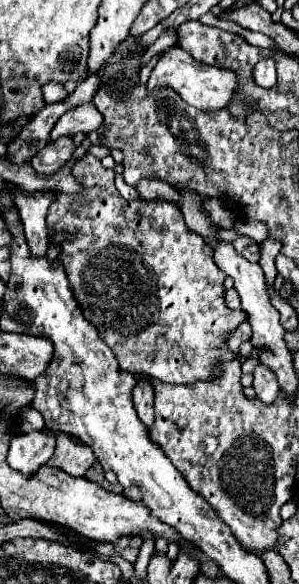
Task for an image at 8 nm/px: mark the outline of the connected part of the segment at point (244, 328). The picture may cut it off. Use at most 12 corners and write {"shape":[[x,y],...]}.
{"shape":[[248,320],[228,334],[226,346],[232,354],[250,338]]}

